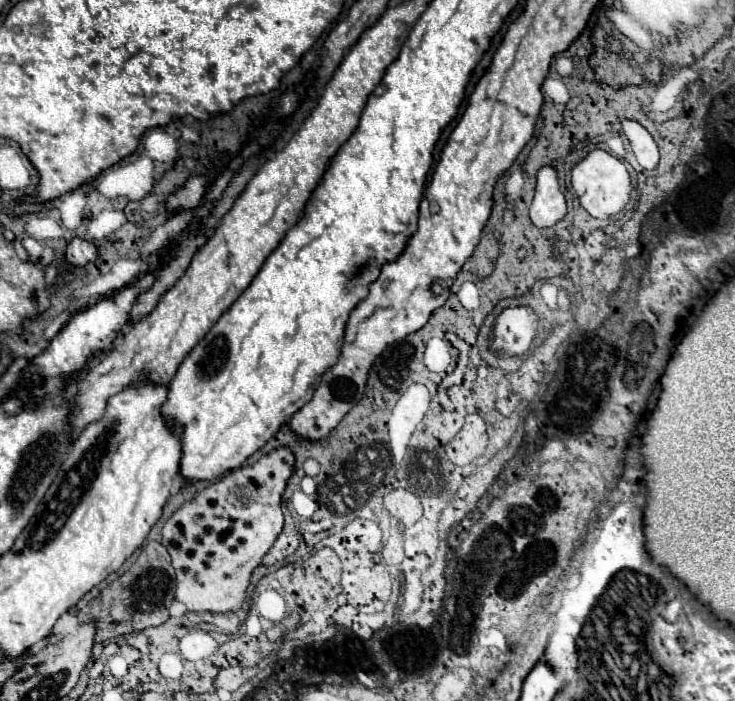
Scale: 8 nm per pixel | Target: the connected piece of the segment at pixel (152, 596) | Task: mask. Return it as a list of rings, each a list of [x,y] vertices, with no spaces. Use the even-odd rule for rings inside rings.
[[[146,542],[138,560],[118,578],[100,586],[94,596],[78,602],[80,624],[98,622],[94,642],[106,642],[110,638],[142,632],[152,626],[160,626],[168,620],[168,608],[174,602],[176,576],[170,564],[170,554],[160,542]]]

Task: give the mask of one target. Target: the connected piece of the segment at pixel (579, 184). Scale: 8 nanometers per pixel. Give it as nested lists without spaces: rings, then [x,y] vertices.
[[[592,150],[580,164],[574,166],[572,186],[574,186],[574,192],[580,200],[580,204],[594,218],[610,218],[616,212],[620,212],[626,206],[630,192],[632,192],[632,182],[630,182],[630,174],[628,174],[626,166],[604,150]]]

